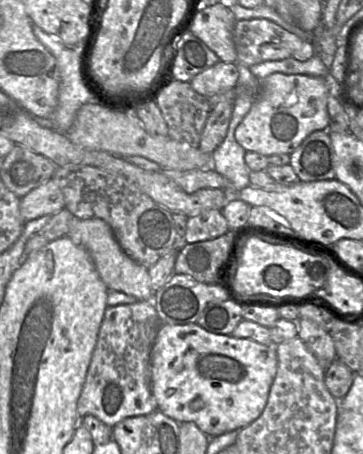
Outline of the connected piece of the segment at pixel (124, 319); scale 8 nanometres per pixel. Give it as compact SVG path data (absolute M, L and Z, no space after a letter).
M137 301L106 308L77 401L80 418L92 415L114 427L128 417L147 415L157 410L150 386L150 352L161 324L152 301Z

